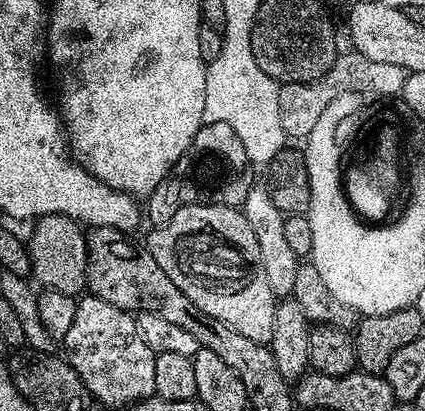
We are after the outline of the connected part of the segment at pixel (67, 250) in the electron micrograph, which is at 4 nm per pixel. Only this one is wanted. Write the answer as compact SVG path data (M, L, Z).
M47 214L35 219L35 223L34 232L26 239L32 265L31 277L37 283L40 281L39 285L45 290L83 295L88 284L88 240L81 223L58 214Z

